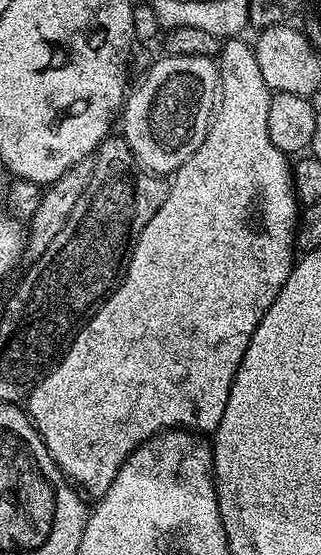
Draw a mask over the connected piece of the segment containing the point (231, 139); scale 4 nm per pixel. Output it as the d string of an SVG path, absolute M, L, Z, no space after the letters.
M244 38L225 39L218 53L218 103L202 146L198 146L198 150L194 150L194 154L190 154L188 161L177 168L171 177L166 202L158 206L154 218L146 222L146 226L136 237L127 257L122 279L117 283L112 295L89 315L88 323L72 339L67 352L26 397L26 411L32 425L40 431L48 453L69 481L83 489L89 497L104 496L106 490L110 490L110 482L114 482L125 458L156 433L165 430L191 430L197 434L215 433L216 427L222 422L223 409L230 398L230 386L246 354L246 346L250 346L250 338L254 338L258 322L262 322L266 310L270 310L274 298L278 298L282 286L286 286L286 278L290 278L294 263L292 252L297 251L298 201L292 188L289 157L280 152L278 146L274 146L274 142L270 142L270 126L266 126L272 93L272 89L262 78L255 47L249 41L247 44Z

